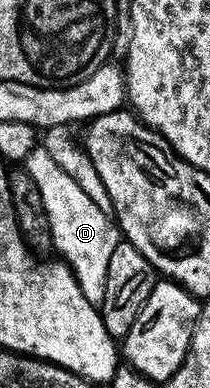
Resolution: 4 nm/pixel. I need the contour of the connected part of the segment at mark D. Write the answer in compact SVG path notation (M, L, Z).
M38 145L27 156L23 166L35 185L39 185L39 193L43 193L43 205L47 209L49 228L53 234L53 247L58 251L56 254L73 270L73 276L79 281L79 289L83 289L83 297L87 297L87 301L94 305L101 304L107 281L107 261L111 261L115 245L123 239L116 222L83 193L83 189L55 163L43 146Z

